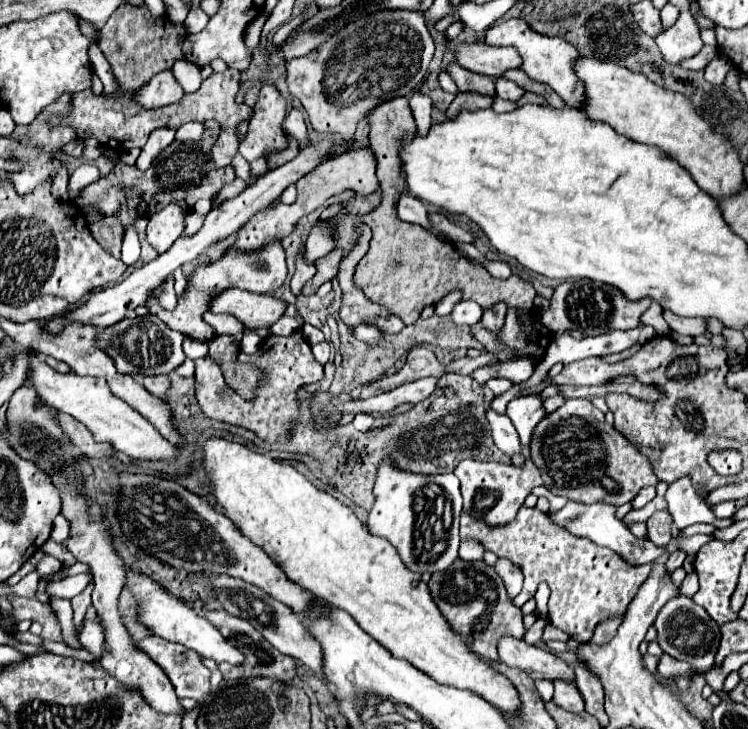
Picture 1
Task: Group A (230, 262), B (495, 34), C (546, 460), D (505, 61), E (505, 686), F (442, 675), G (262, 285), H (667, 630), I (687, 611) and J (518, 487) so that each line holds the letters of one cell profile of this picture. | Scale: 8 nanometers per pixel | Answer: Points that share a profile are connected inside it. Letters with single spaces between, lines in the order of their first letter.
A G
B
C
D
E F
H I
J

